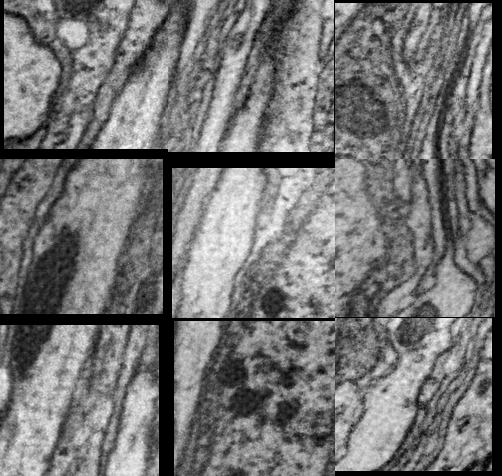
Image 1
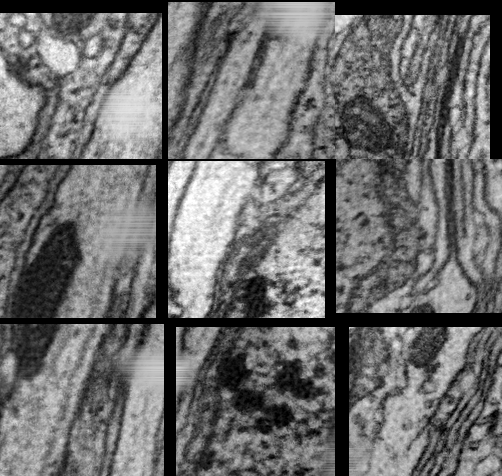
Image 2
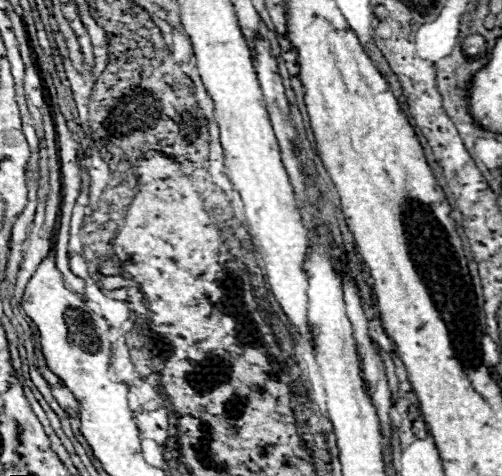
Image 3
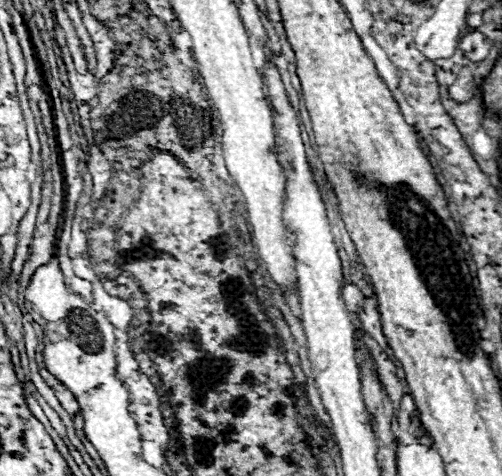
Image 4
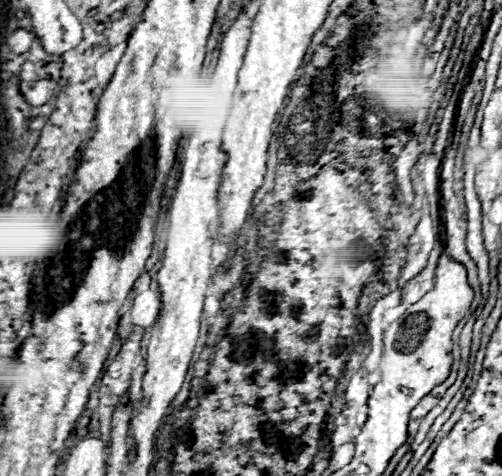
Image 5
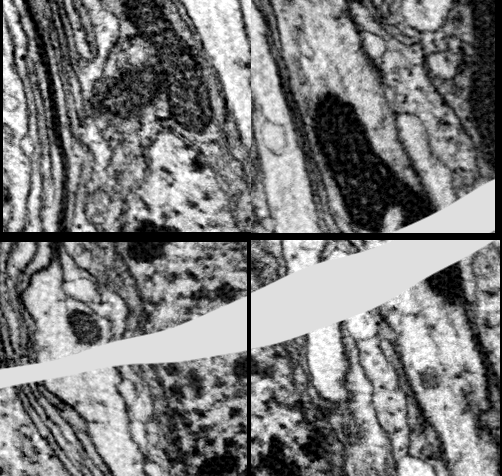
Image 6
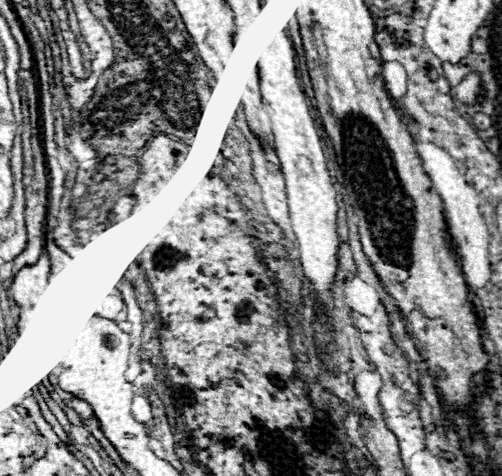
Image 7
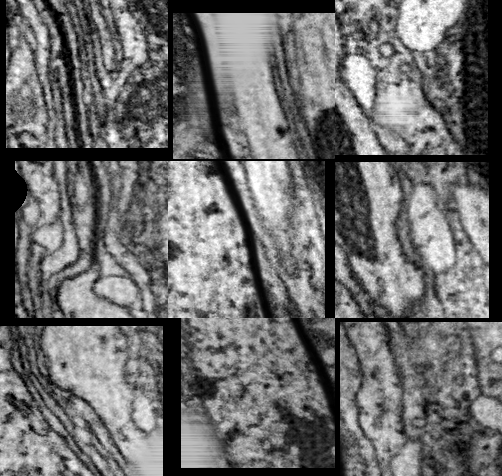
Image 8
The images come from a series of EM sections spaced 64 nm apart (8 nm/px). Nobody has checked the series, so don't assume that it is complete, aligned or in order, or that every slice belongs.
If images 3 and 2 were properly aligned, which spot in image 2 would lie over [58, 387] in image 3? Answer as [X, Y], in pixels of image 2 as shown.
[448, 402]

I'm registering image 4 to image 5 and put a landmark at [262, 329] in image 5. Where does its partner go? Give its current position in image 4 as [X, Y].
[241, 326]

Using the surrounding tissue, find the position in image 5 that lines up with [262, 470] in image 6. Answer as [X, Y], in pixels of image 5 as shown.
[236, 453]

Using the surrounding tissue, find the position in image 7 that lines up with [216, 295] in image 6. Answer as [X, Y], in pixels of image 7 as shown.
[230, 311]

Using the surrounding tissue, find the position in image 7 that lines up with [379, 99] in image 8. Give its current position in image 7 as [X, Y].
[414, 110]

